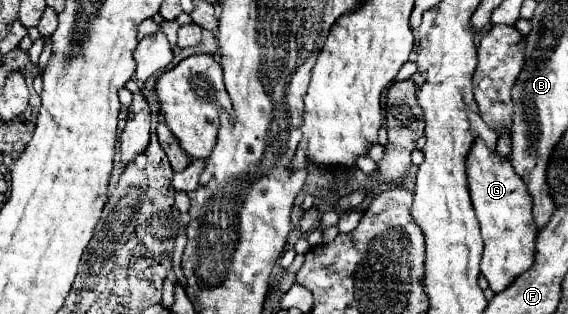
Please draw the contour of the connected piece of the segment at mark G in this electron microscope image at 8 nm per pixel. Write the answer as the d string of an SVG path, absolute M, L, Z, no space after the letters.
M482 140L472 146L466 164L470 196L484 238L482 274L488 280L490 290L498 294L532 266L532 248L538 236L538 228L532 216L532 196L520 182L520 176L516 176L510 160L504 160L496 152L490 152Z

